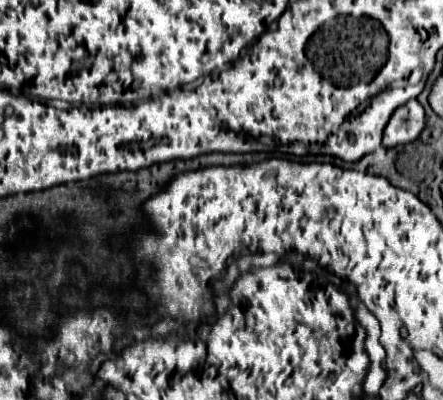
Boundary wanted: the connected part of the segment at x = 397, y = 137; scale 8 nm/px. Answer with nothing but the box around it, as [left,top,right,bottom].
[383,100,425,146]

